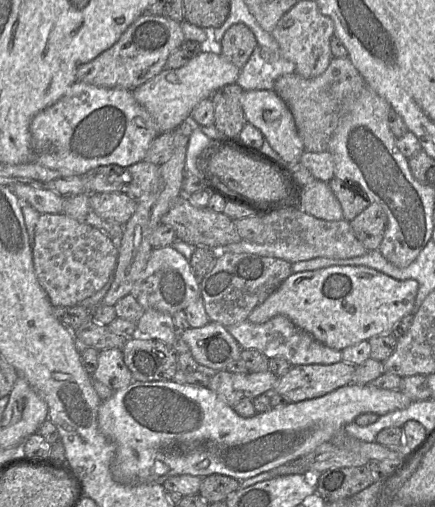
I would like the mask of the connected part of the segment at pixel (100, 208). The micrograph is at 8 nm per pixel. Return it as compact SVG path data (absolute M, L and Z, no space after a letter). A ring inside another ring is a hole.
M120 192L89 194L90 204L95 213L109 221L124 225L134 214L137 201Z

